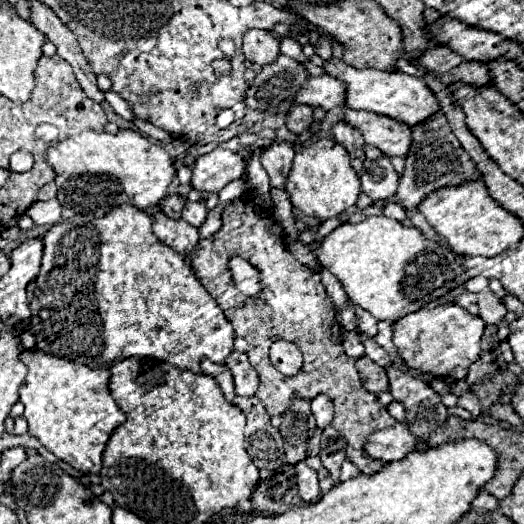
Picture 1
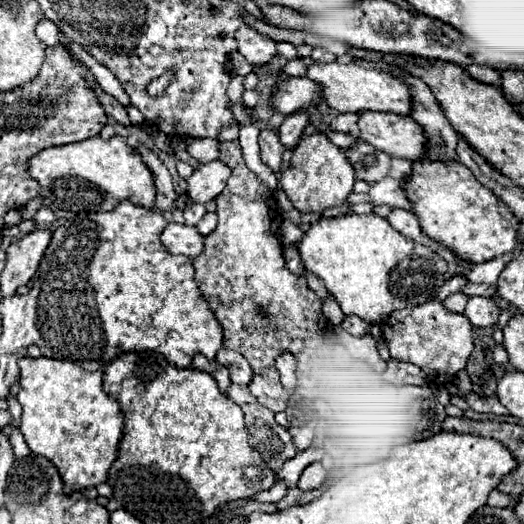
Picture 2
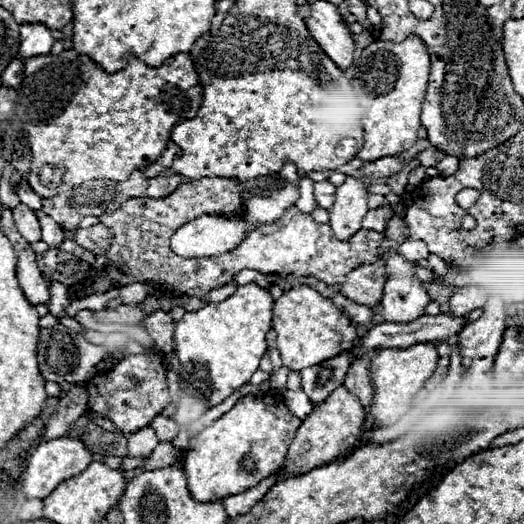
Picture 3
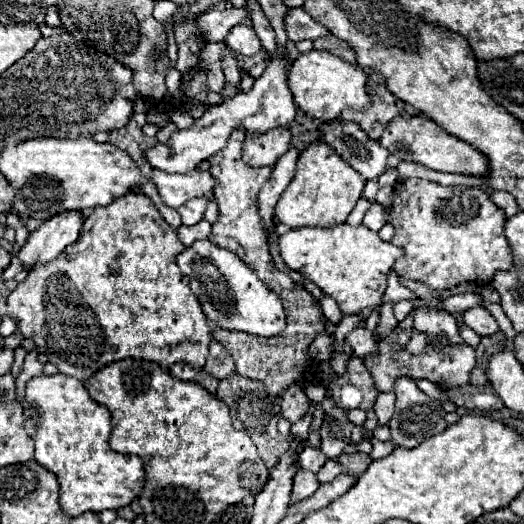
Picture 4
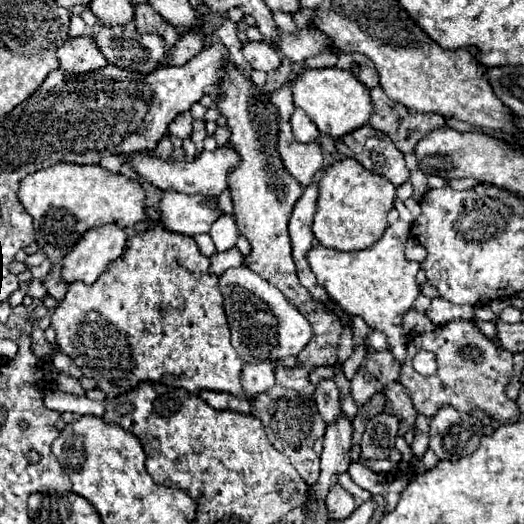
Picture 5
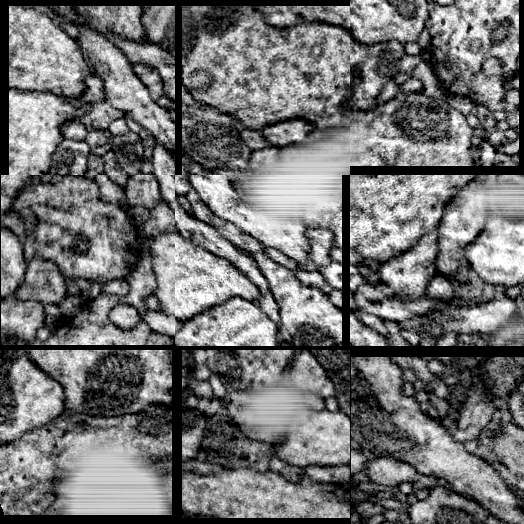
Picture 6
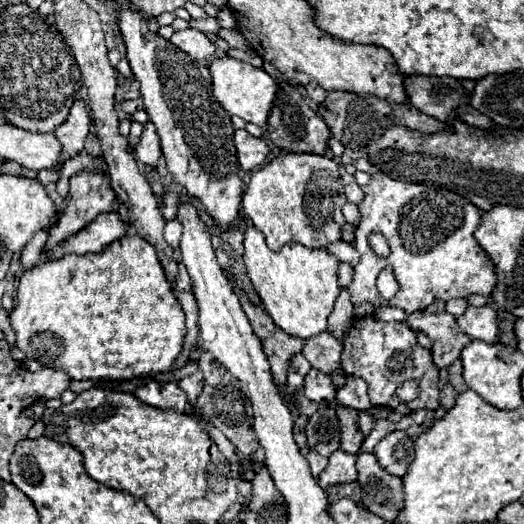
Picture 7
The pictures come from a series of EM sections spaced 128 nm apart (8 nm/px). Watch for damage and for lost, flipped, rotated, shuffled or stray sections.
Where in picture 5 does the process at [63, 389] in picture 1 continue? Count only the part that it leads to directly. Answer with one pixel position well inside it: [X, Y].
[107, 465]

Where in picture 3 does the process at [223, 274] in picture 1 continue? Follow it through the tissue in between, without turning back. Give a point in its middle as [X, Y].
[139, 248]

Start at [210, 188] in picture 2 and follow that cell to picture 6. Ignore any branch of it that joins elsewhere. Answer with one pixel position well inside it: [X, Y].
[406, 274]

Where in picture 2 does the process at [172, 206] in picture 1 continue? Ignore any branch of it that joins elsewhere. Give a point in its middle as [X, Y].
[167, 200]

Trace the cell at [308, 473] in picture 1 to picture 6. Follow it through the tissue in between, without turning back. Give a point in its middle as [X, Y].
[150, 79]

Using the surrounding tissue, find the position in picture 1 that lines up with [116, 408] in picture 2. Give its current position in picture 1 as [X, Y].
[117, 411]

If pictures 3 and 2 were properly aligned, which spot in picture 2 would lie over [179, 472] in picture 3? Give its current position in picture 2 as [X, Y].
[496, 272]

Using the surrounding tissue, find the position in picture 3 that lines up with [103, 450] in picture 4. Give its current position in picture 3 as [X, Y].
[119, 43]

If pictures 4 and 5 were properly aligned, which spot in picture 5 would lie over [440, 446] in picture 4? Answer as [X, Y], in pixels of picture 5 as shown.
[480, 458]

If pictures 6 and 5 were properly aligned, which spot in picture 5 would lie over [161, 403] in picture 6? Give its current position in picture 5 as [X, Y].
[447, 181]

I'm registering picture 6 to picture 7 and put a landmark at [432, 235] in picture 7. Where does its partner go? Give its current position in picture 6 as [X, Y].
[102, 371]

